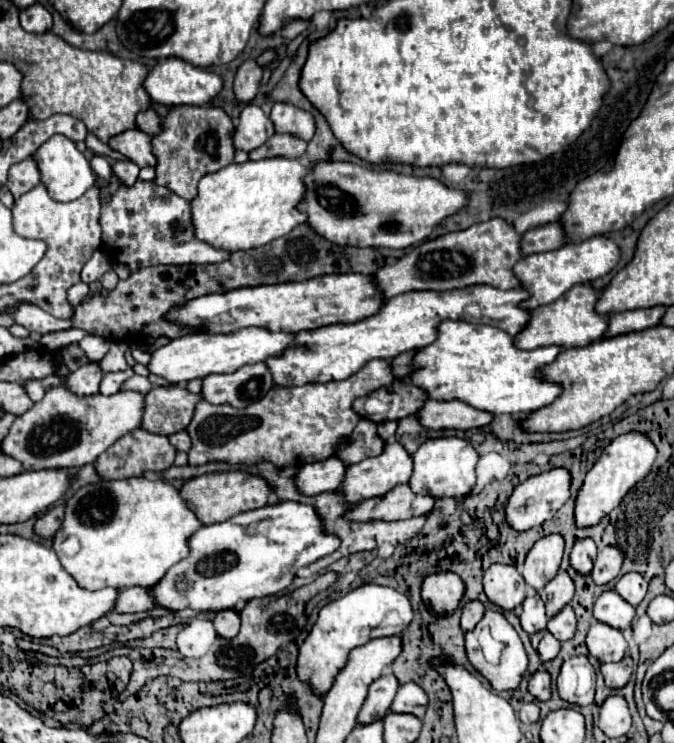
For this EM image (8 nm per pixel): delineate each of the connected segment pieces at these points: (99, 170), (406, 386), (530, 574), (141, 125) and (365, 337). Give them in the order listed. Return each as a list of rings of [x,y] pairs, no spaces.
[[[94,156],[90,164],[92,164],[92,170],[94,170],[94,174],[98,176],[98,180],[104,182],[104,184],[108,184],[108,182],[110,182],[110,176],[112,176],[112,168],[110,168],[110,164],[106,162],[106,158]]]
[[[394,380],[390,386],[380,388],[376,394],[382,402],[386,402],[390,406],[390,410],[386,414],[366,416],[364,398],[356,398],[352,408],[360,418],[368,418],[372,422],[386,422],[386,420],[400,420],[406,416],[414,416],[428,398],[426,392],[420,390],[418,386],[414,386],[410,380]]]
[[[548,534],[540,538],[526,556],[522,576],[526,584],[538,592],[558,574],[564,556],[564,538],[562,534]]]
[[[148,108],[148,110],[142,110],[138,112],[136,116],[136,128],[146,132],[146,134],[156,134],[160,132],[160,116],[154,112],[154,108]]]
[[[486,284],[466,286],[446,292],[406,292],[380,306],[380,310],[354,324],[334,324],[296,334],[294,346],[286,348],[280,356],[266,360],[276,386],[304,386],[310,382],[344,380],[362,370],[370,360],[392,360],[402,352],[420,350],[436,340],[436,326],[442,320],[466,320],[496,326],[510,336],[516,336],[528,322],[528,312],[518,304],[528,298],[522,288],[498,290]]]

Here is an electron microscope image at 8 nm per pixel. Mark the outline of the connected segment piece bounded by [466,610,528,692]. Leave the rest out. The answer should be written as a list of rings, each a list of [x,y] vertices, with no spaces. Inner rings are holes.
[[[486,610],[484,618],[476,624],[476,628],[470,630],[470,632],[466,632],[466,654],[468,654],[470,664],[472,664],[472,666],[492,684],[492,688],[498,690],[498,692],[502,692],[502,690],[516,690],[516,688],[520,686],[520,682],[522,682],[522,676],[524,676],[526,668],[528,668],[528,654],[526,654],[526,650],[524,650],[524,644],[522,644],[518,632],[516,632],[514,626],[504,618],[504,614],[498,612],[498,610]],[[484,626],[494,628],[494,638],[504,644],[504,652],[502,652],[500,662],[498,662],[496,666],[490,664],[490,662],[486,662],[486,658],[484,658],[482,652],[480,652],[478,634],[480,634],[480,630],[482,630]]]

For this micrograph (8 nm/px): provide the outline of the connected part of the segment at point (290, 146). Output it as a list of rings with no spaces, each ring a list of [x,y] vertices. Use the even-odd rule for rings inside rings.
[[[274,134],[268,142],[260,148],[250,152],[250,160],[264,160],[264,158],[300,158],[306,152],[306,142],[290,136],[290,134]]]

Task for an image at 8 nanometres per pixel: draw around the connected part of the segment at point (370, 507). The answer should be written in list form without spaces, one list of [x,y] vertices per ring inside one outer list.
[[[400,484],[386,492],[384,496],[368,498],[350,506],[344,512],[344,518],[350,522],[372,522],[372,520],[406,520],[414,516],[428,514],[436,498],[414,494],[408,484]]]

